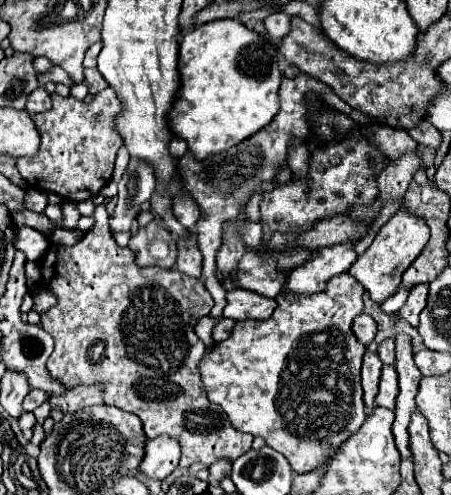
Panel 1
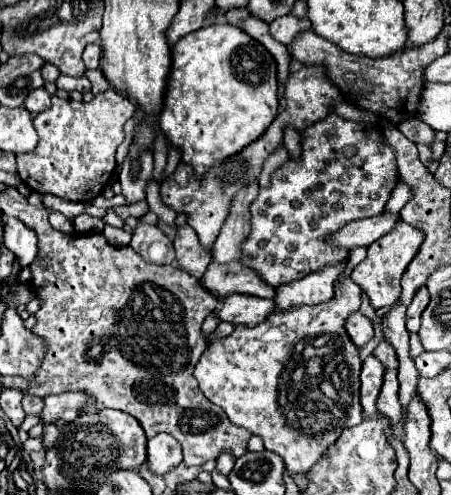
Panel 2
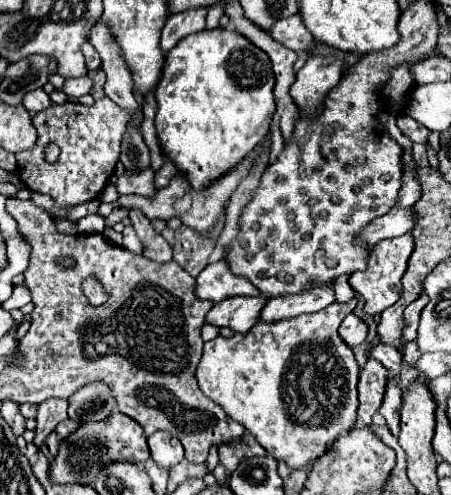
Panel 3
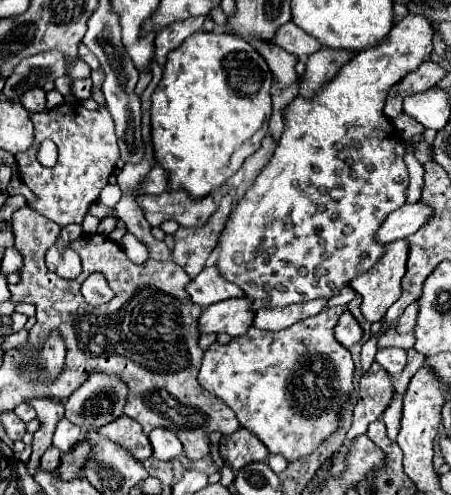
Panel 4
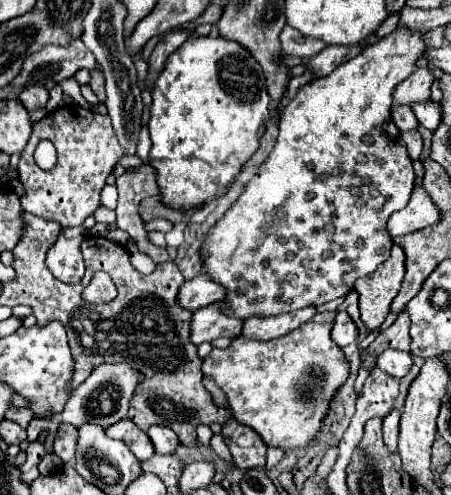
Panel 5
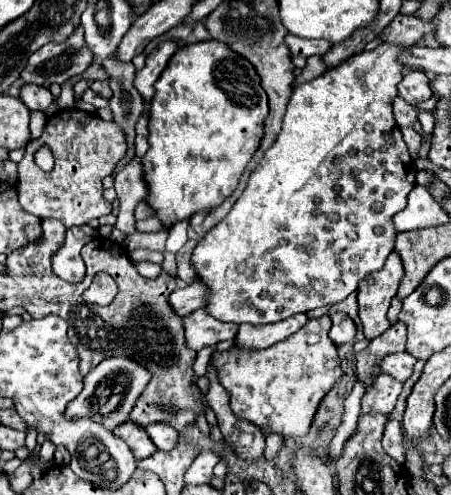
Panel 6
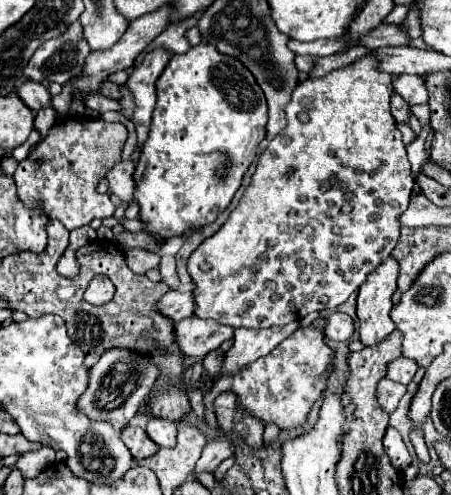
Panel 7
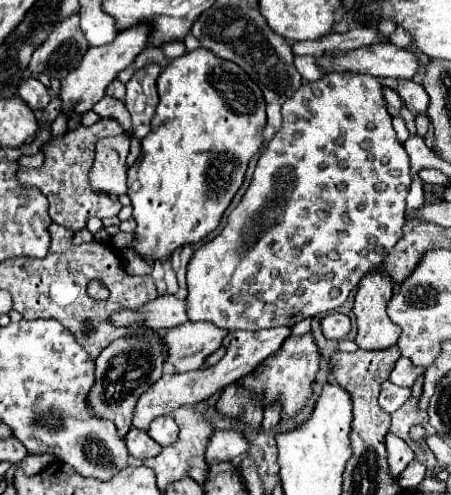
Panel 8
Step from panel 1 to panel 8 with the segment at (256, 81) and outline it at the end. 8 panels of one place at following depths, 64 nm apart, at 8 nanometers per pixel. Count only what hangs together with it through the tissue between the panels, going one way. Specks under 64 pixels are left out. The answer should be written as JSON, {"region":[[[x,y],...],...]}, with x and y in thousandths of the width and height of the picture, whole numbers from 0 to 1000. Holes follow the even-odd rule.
{"region":[[[435,97],[377,121],[350,154],[350,218],[337,238],[337,263],[315,283],[310,319],[284,339],[284,396],[297,416],[302,489],[297,505],[315,521],[364,525],[408,493],[448,485],[470,469],[519,392],[541,368],[554,319],[581,295],[590,255],[590,206],[581,182],[519,125],[483,117],[457,97]]]}

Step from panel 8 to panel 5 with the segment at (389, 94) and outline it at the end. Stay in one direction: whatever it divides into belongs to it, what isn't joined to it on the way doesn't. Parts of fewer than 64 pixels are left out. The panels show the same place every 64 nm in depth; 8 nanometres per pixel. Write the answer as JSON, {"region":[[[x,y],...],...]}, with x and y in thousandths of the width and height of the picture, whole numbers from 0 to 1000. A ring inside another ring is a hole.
{"region":[[[887,214],[887,218],[874,218],[869,226],[869,242],[878,251],[878,259],[887,267],[909,267],[909,263],[927,263],[927,242],[922,234],[914,234],[914,222],[905,214]]]}

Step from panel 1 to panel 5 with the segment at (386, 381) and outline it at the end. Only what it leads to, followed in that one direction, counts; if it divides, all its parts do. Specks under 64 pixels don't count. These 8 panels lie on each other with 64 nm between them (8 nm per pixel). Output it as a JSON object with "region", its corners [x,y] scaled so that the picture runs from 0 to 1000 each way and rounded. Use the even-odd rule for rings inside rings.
{"region":[[[869,824],[851,840],[851,893],[874,913],[882,901],[882,848],[887,848],[887,828],[878,828],[878,824]]]}

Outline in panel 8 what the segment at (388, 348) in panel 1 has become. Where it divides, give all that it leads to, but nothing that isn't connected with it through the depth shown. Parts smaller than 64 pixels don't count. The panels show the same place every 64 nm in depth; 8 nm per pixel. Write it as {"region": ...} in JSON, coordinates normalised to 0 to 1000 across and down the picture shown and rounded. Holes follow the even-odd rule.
{"region":[[[882,723],[882,731],[874,735],[874,747],[865,752],[865,772],[882,776],[882,780],[914,780],[922,760],[936,756],[936,743],[922,743],[905,723]]]}

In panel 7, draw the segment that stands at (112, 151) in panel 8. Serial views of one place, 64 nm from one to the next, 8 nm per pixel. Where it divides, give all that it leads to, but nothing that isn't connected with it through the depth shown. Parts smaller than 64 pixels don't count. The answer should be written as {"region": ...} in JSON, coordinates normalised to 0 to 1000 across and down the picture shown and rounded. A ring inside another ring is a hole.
{"region":[[[266,323],[239,352],[239,368],[244,368],[244,384],[271,400],[271,408],[279,416],[288,416],[297,408],[297,388],[302,388],[302,368],[297,368],[297,339],[302,331],[293,323]]]}

